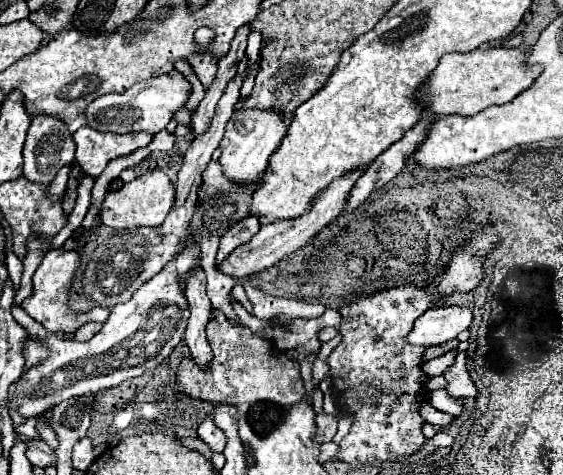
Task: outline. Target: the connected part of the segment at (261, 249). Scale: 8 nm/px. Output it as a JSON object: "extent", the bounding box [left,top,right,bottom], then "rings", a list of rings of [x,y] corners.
{"extent":[219,171,363,277],"rings":[[[351,171],[349,175],[343,175],[341,179],[335,179],[325,191],[321,191],[321,195],[317,195],[317,199],[313,201],[311,211],[307,211],[303,217],[297,219],[289,219],[289,221],[281,221],[281,223],[269,223],[263,225],[261,231],[257,235],[253,235],[253,239],[249,243],[243,243],[241,247],[237,247],[221,265],[219,271],[229,273],[229,275],[237,275],[237,277],[245,277],[249,273],[257,273],[263,271],[271,265],[275,265],[277,261],[281,261],[285,255],[305,247],[321,229],[325,229],[341,211],[341,207],[345,205],[345,199],[353,187],[353,183],[357,181],[357,177],[361,177],[363,171]]]}

